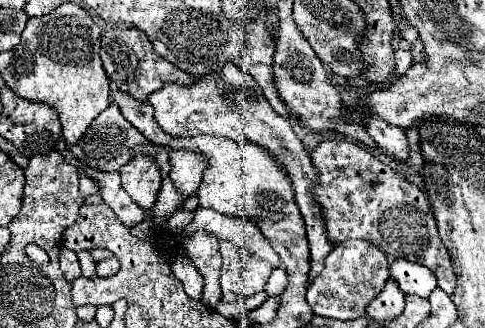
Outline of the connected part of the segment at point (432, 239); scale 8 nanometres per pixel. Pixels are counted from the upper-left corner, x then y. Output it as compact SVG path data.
M342 138L320 142L312 150L310 160L318 172L314 200L318 200L322 216L326 216L326 232L334 246L350 238L362 238L386 252L390 258L404 258L428 266L436 274L438 286L446 294L454 294L456 276L452 260L438 236L428 196L418 184L404 178L402 172L392 170L390 164L380 162L362 146Z

